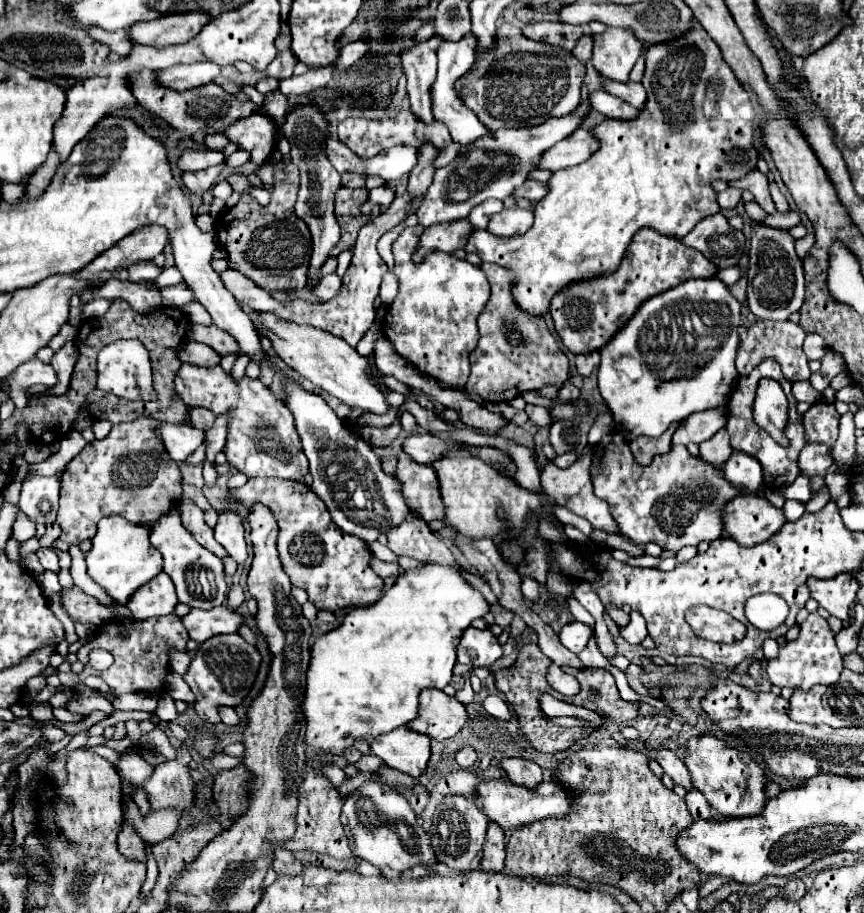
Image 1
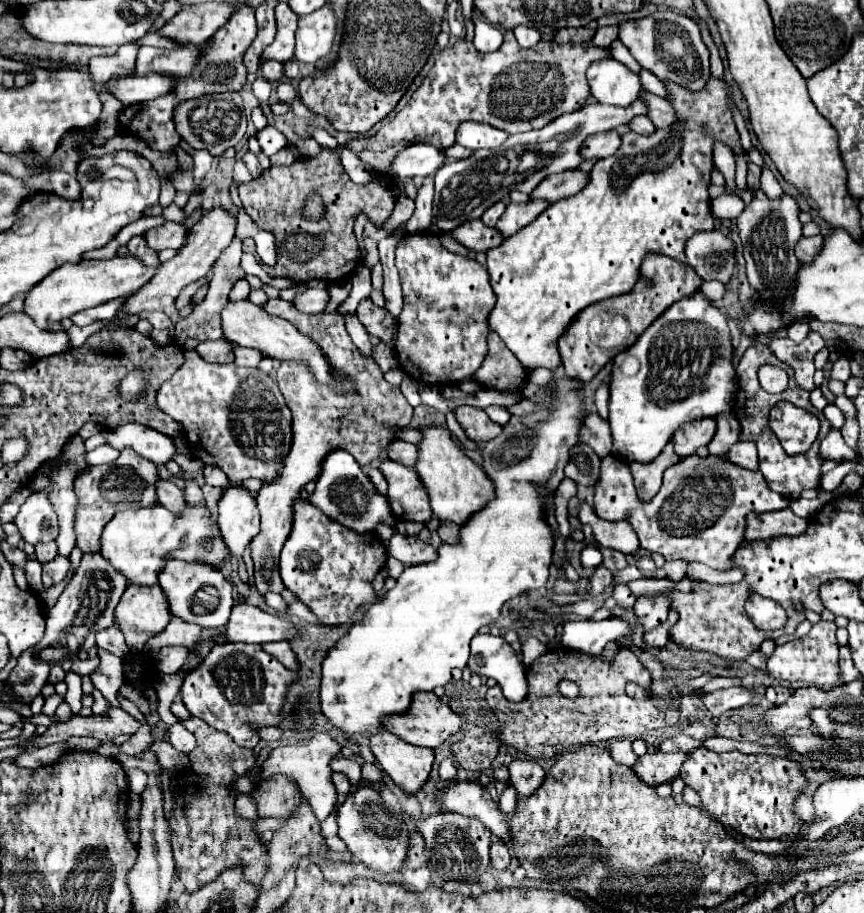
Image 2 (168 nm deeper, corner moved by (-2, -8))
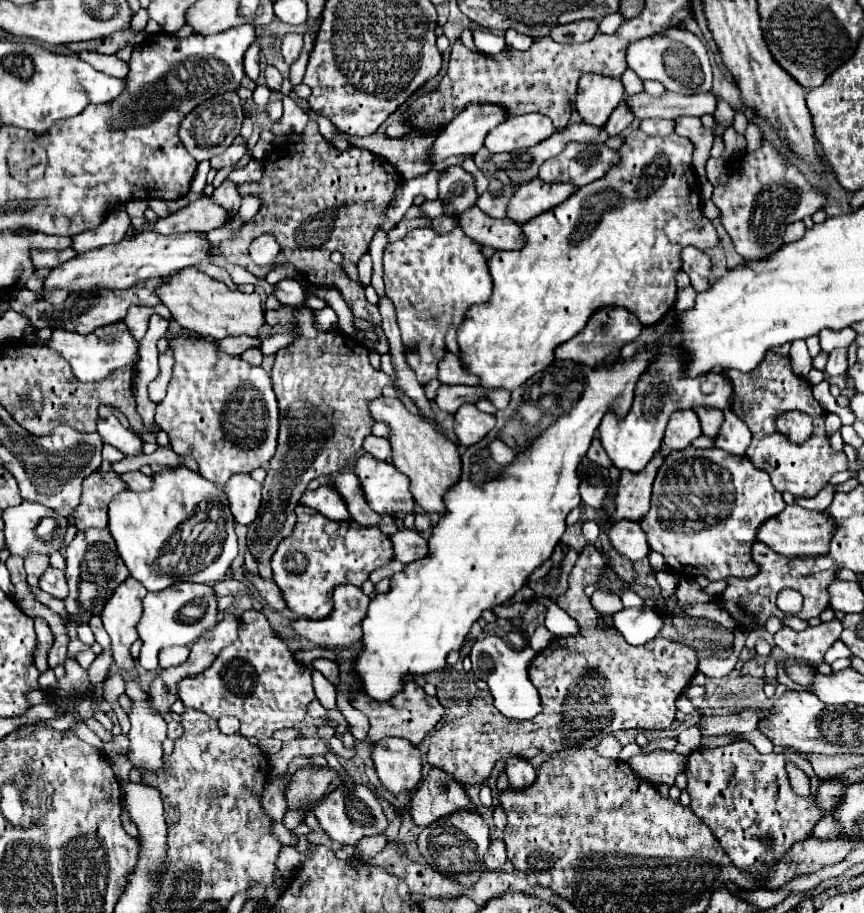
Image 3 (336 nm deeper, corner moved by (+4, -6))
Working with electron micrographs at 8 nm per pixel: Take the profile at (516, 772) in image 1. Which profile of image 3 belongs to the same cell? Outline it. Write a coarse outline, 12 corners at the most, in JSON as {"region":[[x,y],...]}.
{"region":[[508,758],[506,774],[514,790],[536,780],[534,766],[524,758]]}

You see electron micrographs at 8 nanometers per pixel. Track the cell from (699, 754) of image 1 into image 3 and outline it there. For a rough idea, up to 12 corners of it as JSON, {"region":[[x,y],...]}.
{"region":[[694,750],[690,808],[734,866],[766,876],[820,820],[786,754]]}

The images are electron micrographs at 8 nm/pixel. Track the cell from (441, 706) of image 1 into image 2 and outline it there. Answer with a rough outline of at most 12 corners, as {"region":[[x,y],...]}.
{"region":[[414,692],[384,730],[414,746],[440,746],[462,724],[434,692]]}

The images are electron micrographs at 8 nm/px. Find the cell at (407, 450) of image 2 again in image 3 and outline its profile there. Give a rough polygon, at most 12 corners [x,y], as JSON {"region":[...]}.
{"region":[[368,436],[364,450],[390,462],[392,448],[386,438]]}

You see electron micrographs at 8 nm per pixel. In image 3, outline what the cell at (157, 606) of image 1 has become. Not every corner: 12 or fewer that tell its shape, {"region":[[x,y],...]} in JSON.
{"region":[[130,576],[102,610],[114,664],[138,678],[130,646],[138,640],[146,588]]}

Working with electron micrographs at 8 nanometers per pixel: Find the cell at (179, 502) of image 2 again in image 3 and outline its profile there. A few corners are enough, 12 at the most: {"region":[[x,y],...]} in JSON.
{"region":[[126,472],[122,480],[130,490],[146,492],[152,488],[152,476]]}

